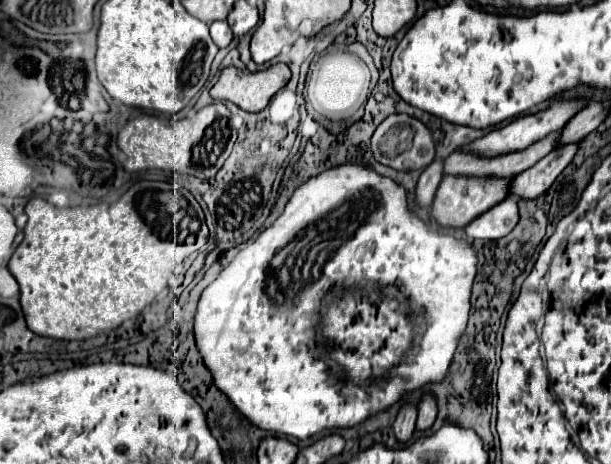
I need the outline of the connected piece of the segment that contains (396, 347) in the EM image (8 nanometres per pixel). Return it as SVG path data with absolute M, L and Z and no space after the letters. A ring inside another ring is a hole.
M342 164L338 168L320 172L318 176L312 176L308 182L298 186L294 190L294 194L290 196L280 218L272 226L264 228L254 242L250 242L244 250L240 250L236 254L236 258L218 274L218 278L202 292L202 296L198 300L196 316L194 316L196 348L202 356L204 366L212 374L214 386L222 394L226 394L226 398L238 408L240 414L244 414L250 420L252 426L266 430L270 434L276 434L276 436L308 440L326 430L358 426L372 414L390 410L406 394L422 390L428 384L442 382L452 364L458 340L468 324L470 294L472 294L472 284L474 284L476 272L478 272L478 248L472 242L468 242L466 238L454 238L446 232L432 230L414 210L410 210L408 192L404 186L400 186L398 182L394 182L388 176L378 174L376 170L362 168L360 164ZM332 288L336 288L336 296L330 296ZM406 298L416 300L418 306L424 308L426 326L416 342L412 342L414 340L414 330L410 326L412 308ZM316 308L318 308L318 326L320 326L318 340L316 340ZM316 344L320 344L320 346L324 344L324 358L322 358L322 348L318 348L320 354L314 352Z

